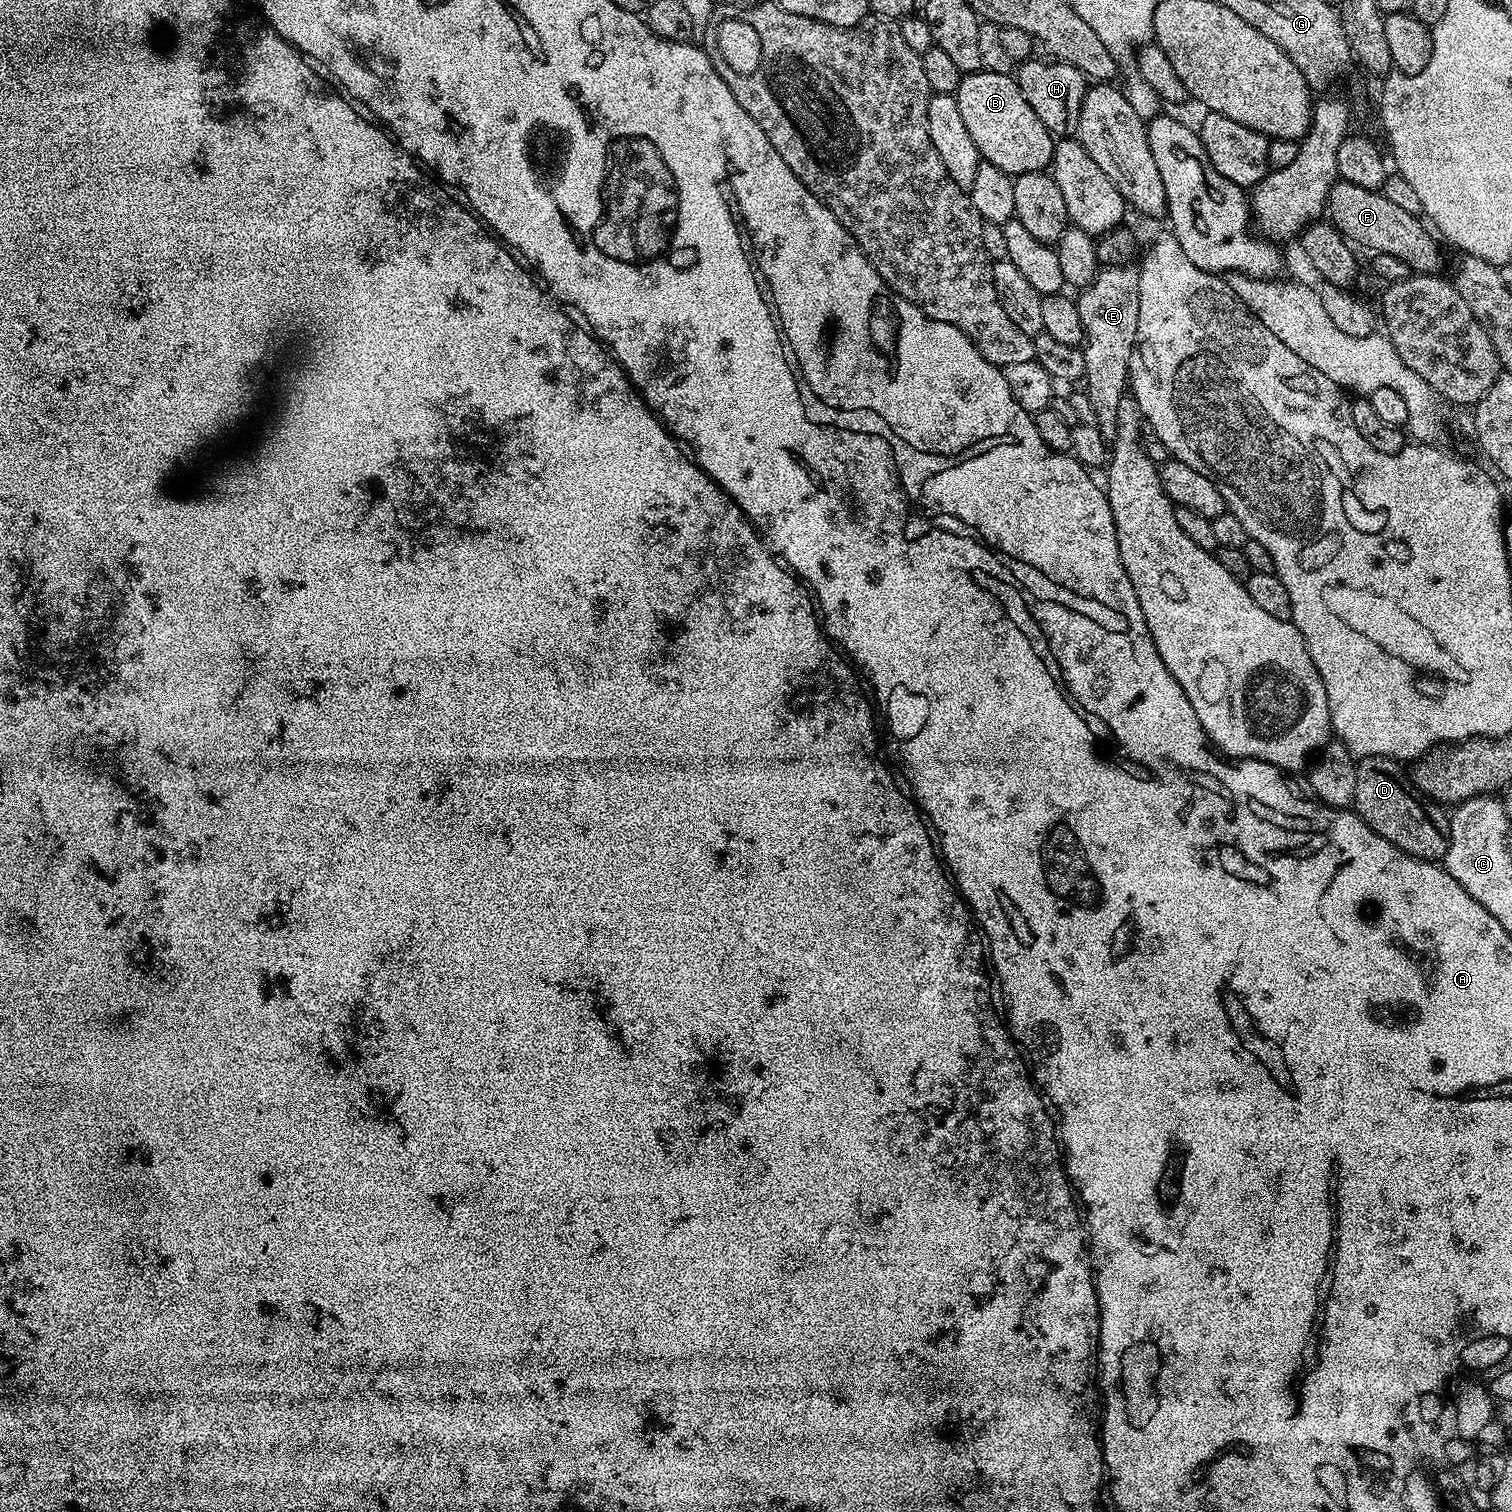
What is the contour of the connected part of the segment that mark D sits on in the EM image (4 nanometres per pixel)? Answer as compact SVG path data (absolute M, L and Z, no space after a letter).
M1365 756L1356 765L1356 777L1358 783L1354 789L1354 811L1386 842L1398 846L1407 856L1413 856L1419 860L1431 860L1433 862L1443 861L1448 845L1448 822L1449 813L1445 811L1436 801L1425 798L1422 790L1418 790L1413 784L1411 775L1404 772L1399 763L1391 756Z

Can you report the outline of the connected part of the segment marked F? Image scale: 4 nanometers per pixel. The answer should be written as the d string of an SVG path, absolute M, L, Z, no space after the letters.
M1337 179L1328 195L1326 216L1345 240L1369 248L1369 253L1394 254L1394 258L1406 262L1408 269L1416 274L1436 274L1441 271L1440 267L1444 264L1444 256L1440 253L1441 241L1429 231L1420 216L1411 216L1406 214L1406 210L1394 206L1383 191L1366 190L1362 186L1354 186L1354 182Z

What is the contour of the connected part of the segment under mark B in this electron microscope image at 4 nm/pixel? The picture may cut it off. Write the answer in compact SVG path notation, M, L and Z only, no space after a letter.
M981 70L961 75L960 85L954 94L962 122L978 146L981 161L1006 170L1010 177L1045 171L1052 162L1054 137L1042 126L1038 114L1030 110L1030 102L1022 98L1022 90L1009 74Z

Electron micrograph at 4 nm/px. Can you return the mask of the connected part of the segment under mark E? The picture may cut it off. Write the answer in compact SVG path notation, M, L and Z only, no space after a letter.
M1131 263L1126 265L1104 266L1097 271L1096 277L1087 288L1075 297L1078 314L1082 317L1084 326L1084 357L1086 370L1083 383L1088 384L1086 395L1088 401L1094 406L1098 427L1105 437L1116 435L1116 419L1118 418L1118 402L1130 388L1130 373L1136 355L1138 343L1138 302L1140 301L1140 269Z

